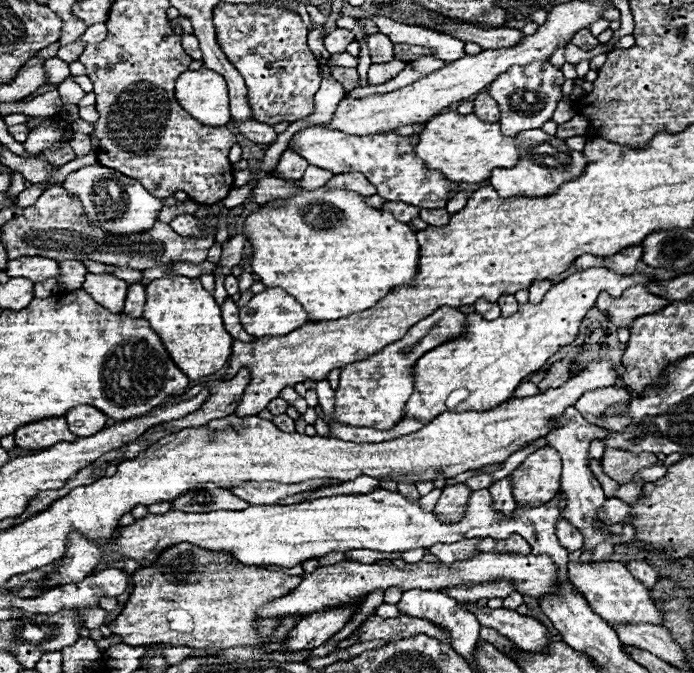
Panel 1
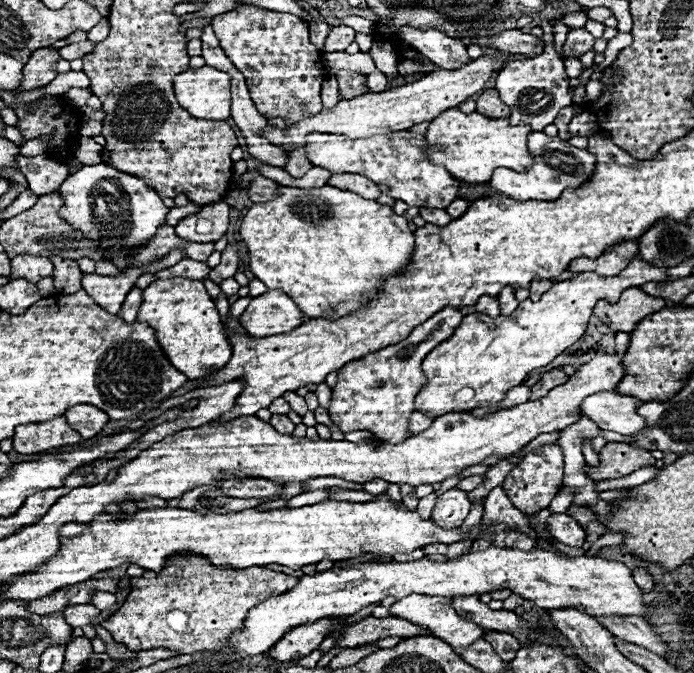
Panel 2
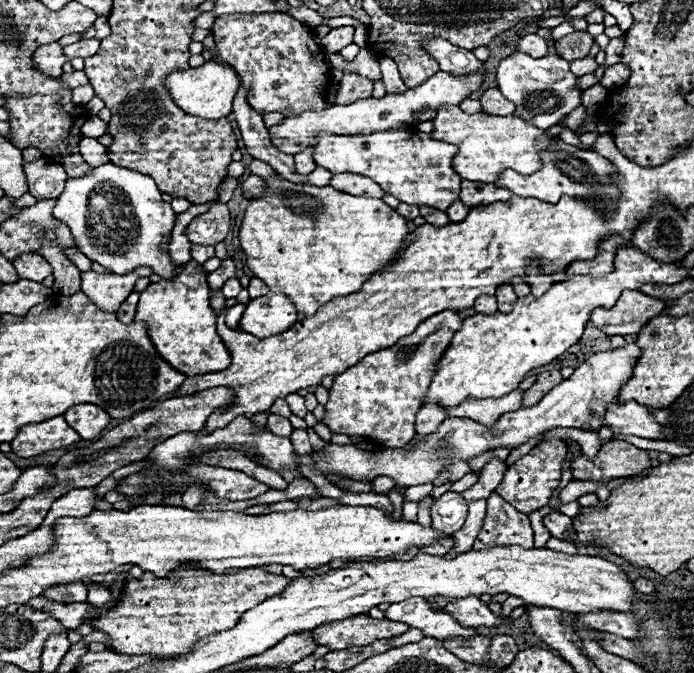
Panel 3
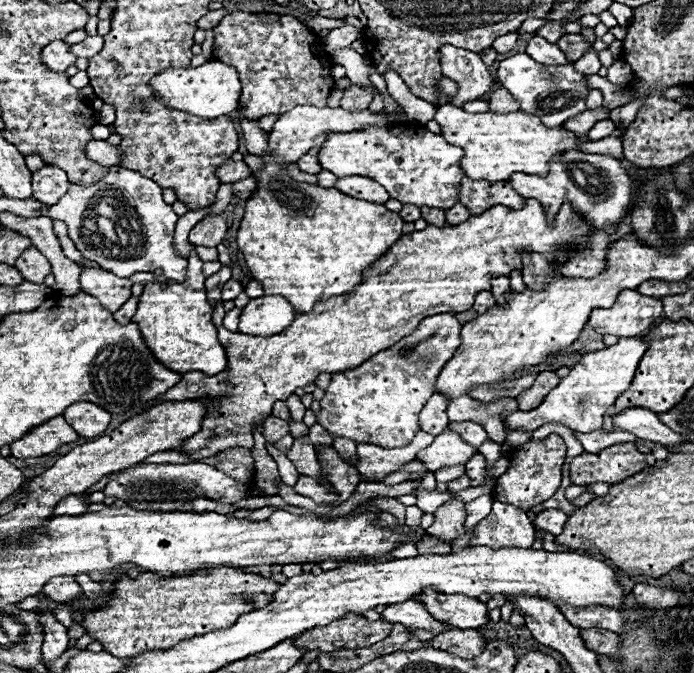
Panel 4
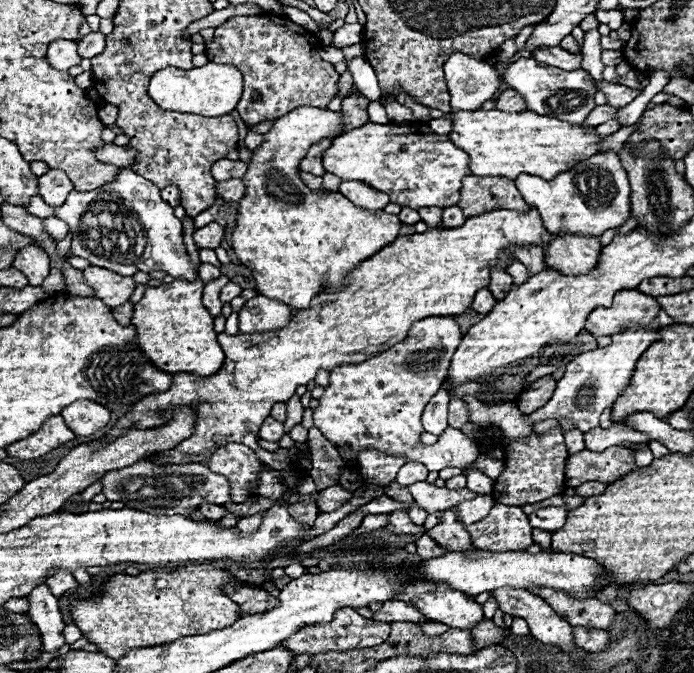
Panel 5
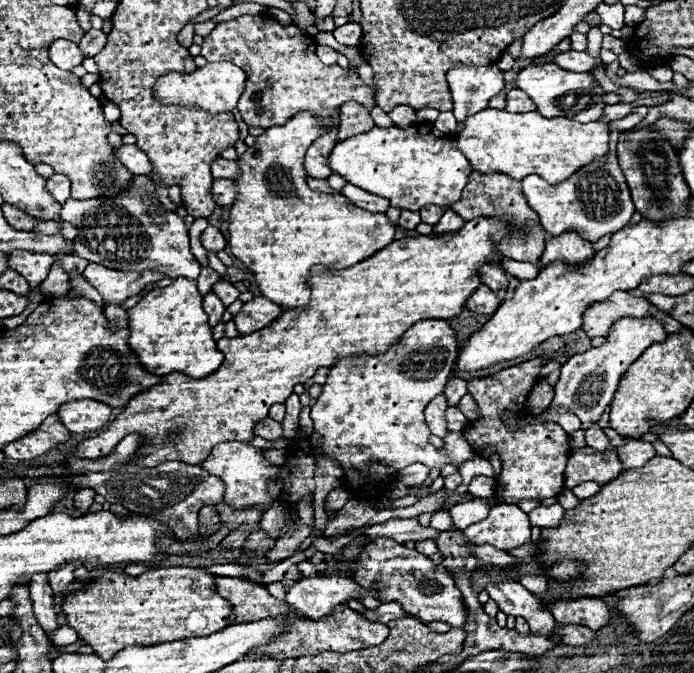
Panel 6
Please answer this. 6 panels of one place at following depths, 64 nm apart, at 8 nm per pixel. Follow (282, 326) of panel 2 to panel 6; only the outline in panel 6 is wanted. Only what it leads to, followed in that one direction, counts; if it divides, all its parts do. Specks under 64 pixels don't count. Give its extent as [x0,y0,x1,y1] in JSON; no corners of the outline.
[234,296,284,334]

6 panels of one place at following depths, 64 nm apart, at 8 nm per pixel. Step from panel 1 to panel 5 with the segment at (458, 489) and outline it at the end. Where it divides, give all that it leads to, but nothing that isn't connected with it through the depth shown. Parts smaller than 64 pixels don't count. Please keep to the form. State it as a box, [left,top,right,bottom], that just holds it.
[426,508,475,552]

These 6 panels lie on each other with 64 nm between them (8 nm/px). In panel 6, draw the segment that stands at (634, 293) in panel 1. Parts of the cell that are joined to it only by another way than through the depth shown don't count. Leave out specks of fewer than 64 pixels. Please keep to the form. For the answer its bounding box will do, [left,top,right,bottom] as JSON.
[582,292,652,336]

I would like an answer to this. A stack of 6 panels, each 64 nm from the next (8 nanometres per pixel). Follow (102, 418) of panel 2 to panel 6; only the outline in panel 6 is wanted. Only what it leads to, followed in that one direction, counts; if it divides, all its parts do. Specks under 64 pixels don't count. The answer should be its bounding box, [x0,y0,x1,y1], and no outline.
[58,400,110,434]

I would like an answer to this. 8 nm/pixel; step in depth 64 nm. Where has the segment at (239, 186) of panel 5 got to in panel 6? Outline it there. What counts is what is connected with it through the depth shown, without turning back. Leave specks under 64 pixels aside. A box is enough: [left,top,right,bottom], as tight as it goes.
[212,180,238,206]

